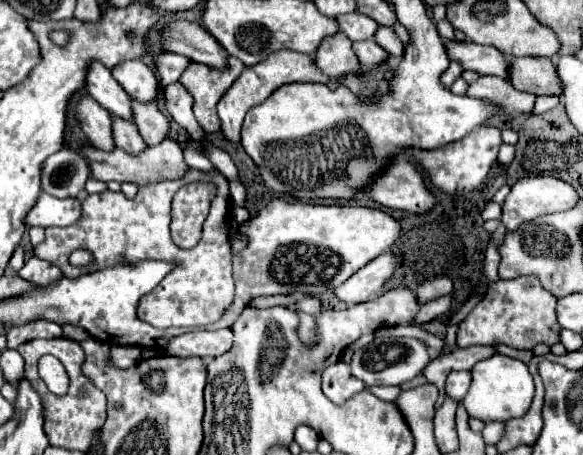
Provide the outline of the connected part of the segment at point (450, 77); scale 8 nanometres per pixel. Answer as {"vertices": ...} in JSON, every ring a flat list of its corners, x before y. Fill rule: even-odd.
{"vertices":[[451,62,449,68,447,68,447,72,441,74,441,84,443,84,445,88,451,88,451,84,461,76,461,72,463,72,463,68,461,68,457,62]]}

